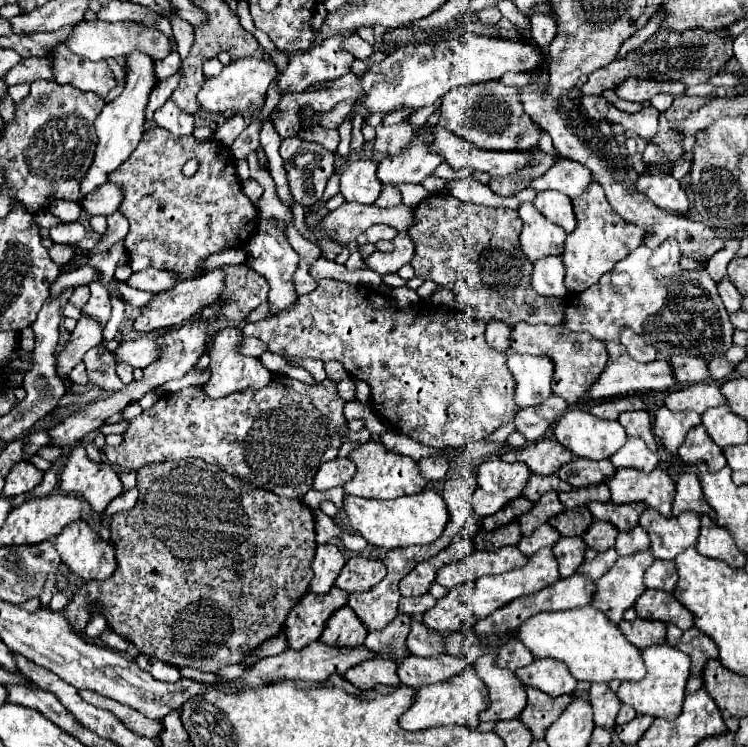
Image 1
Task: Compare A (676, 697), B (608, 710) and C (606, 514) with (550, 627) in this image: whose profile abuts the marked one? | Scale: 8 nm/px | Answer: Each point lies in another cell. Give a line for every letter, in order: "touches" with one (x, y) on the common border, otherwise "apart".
A: touches (645, 669)
B: touches (606, 682)
C: apart

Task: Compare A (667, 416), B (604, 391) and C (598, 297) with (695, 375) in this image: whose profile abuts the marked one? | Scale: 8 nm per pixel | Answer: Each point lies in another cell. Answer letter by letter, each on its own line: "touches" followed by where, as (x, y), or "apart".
A: apart
B: touches (673, 371)
C: touches (690, 355)

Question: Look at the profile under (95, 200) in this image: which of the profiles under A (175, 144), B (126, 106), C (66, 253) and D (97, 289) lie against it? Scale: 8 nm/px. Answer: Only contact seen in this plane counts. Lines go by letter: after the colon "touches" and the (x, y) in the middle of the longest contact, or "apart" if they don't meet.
A: touches (121, 189)
B: touches (94, 191)
C: apart
D: apart

